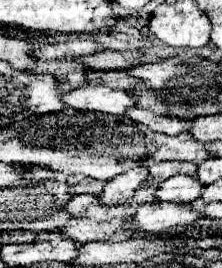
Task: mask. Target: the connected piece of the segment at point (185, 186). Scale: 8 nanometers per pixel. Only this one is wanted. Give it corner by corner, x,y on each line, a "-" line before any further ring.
171,176
163,182
155,184
155,196
163,202
175,202
175,204
187,204
201,196
203,184
197,184
191,176

